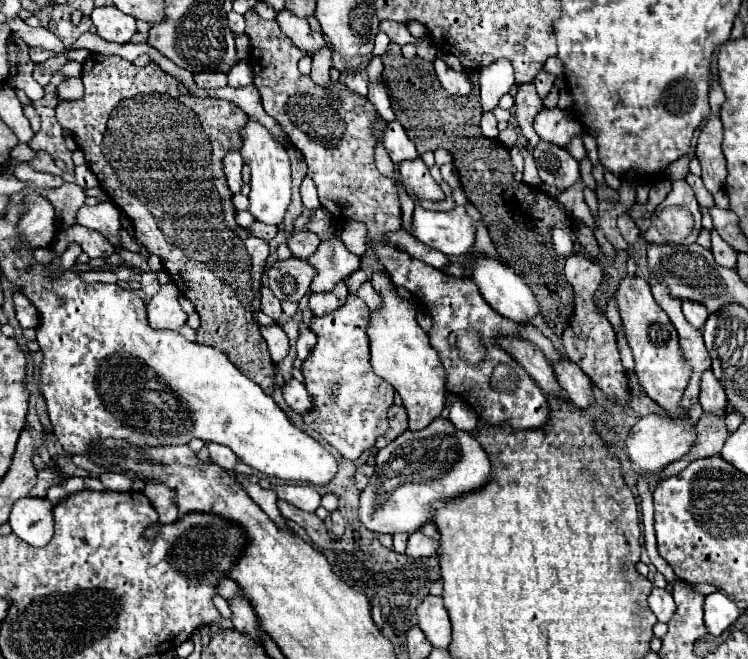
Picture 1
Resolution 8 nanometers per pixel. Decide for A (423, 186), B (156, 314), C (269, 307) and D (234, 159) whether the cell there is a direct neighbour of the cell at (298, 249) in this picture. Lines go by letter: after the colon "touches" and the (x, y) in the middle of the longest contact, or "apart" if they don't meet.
A: apart
B: apart
C: apart
D: apart

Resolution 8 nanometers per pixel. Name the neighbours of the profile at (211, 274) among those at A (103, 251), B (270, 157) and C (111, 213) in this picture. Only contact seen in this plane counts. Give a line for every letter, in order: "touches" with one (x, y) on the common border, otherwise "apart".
A: apart
B: touches (241, 134)
C: touches (115, 205)

